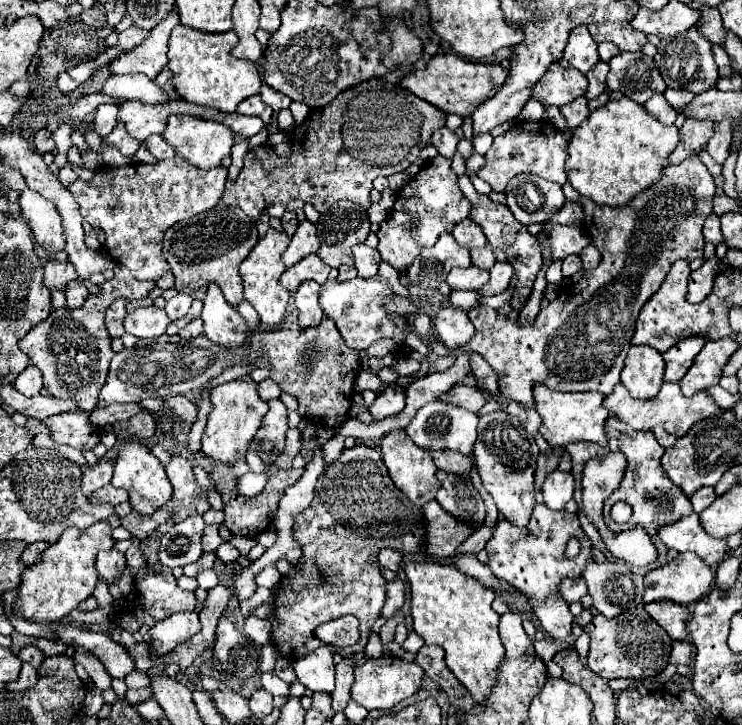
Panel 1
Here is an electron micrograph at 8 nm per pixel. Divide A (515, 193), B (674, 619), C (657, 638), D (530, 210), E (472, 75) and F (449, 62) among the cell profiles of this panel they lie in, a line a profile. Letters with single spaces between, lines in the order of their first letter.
A D
B
C
E F

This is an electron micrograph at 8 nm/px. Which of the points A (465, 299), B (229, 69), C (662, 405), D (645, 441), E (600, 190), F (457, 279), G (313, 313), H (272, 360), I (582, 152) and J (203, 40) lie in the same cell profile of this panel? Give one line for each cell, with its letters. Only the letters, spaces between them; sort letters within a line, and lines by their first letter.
A
B J
C
D
E I
F
G
H

